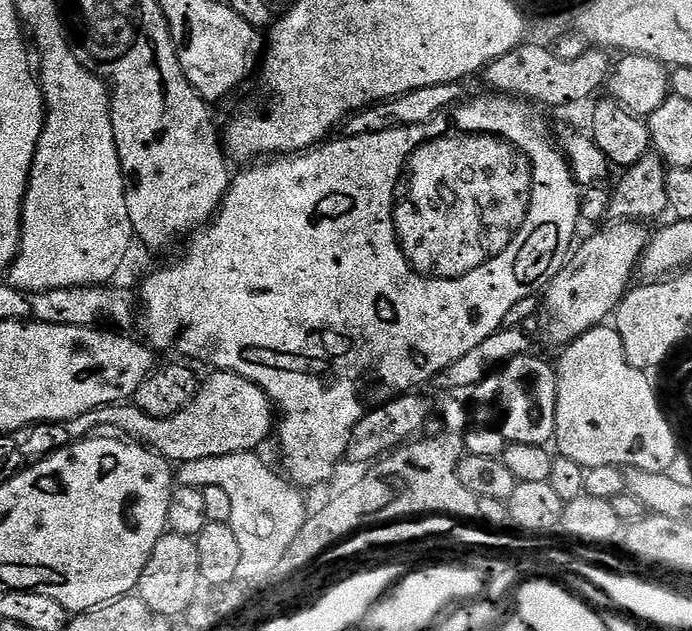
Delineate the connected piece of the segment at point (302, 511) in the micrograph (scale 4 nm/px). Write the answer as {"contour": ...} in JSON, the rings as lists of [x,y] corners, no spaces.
{"contour":[[[236,452],[234,455],[194,459],[180,464],[176,480],[181,487],[206,489],[221,486],[230,499],[228,525],[241,548],[237,578],[251,582],[275,575],[283,554],[301,533],[308,517],[304,495],[287,477],[278,476],[257,453]]]}

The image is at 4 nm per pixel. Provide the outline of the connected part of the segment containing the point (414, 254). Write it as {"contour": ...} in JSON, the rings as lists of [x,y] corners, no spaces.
{"contour":[[[448,128],[441,136],[435,136],[428,130],[423,131],[418,138],[418,143],[412,144],[404,160],[400,160],[400,172],[396,172],[396,184],[392,184],[392,208],[388,208],[388,216],[392,216],[392,240],[396,240],[396,252],[399,253],[403,267],[408,268],[409,274],[418,280],[425,279],[427,283],[459,282],[467,275],[480,272],[480,268],[485,268],[489,262],[497,260],[507,248],[512,248],[512,244],[516,244],[518,230],[522,230],[526,222],[532,197],[532,164],[511,140],[494,132],[467,131],[459,132],[456,128]]]}

